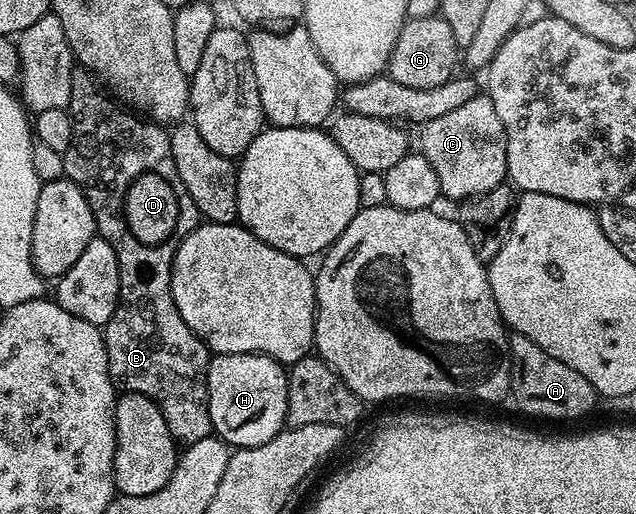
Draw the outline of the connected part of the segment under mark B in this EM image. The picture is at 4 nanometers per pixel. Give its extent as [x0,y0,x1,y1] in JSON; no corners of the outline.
[61,69,213,447]

